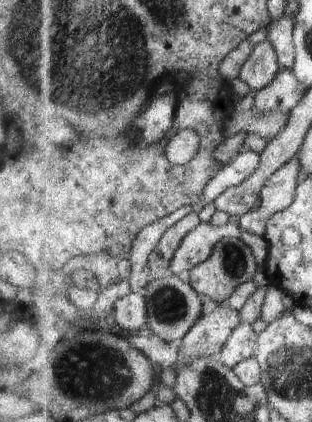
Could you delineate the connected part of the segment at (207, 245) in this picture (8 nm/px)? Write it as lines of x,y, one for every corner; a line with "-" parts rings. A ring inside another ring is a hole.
203,222
185,237
174,258
170,274
179,275
185,282
191,282
192,272
213,256
217,245
226,238
240,238
241,232
239,222
225,225

